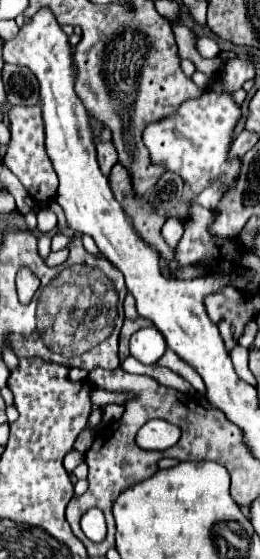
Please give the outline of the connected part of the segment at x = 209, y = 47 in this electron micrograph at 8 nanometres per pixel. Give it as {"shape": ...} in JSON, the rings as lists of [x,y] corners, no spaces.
{"shape":[[[206,35],[198,37],[198,41],[196,41],[196,47],[198,47],[198,51],[200,51],[200,55],[202,55],[202,57],[216,57],[216,55],[220,53],[220,47],[218,47],[218,43],[216,43],[214,39],[206,37]]]}

